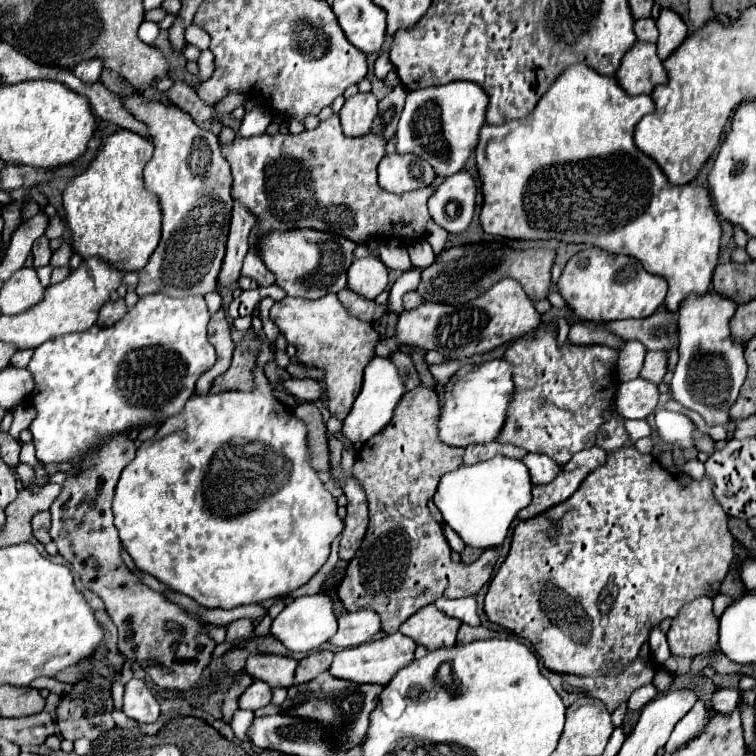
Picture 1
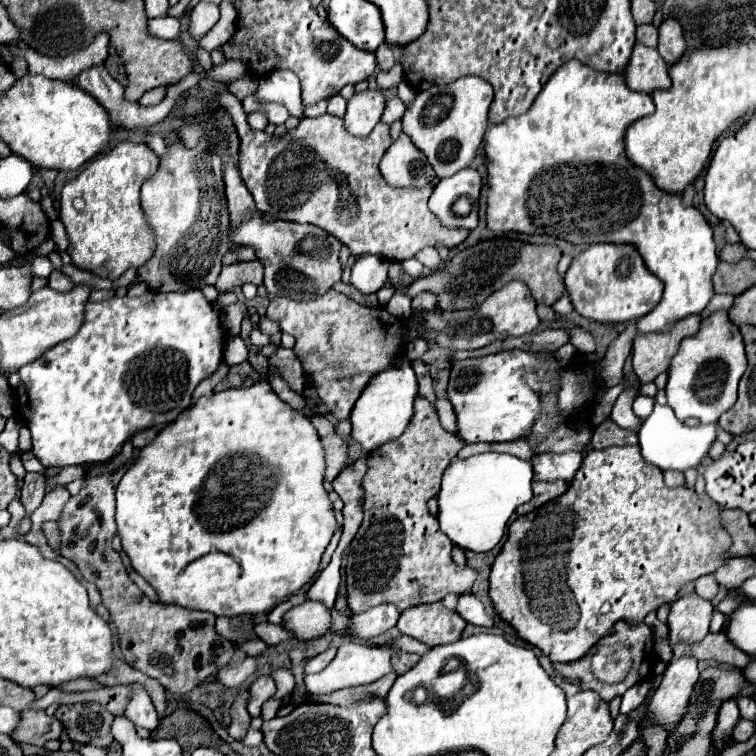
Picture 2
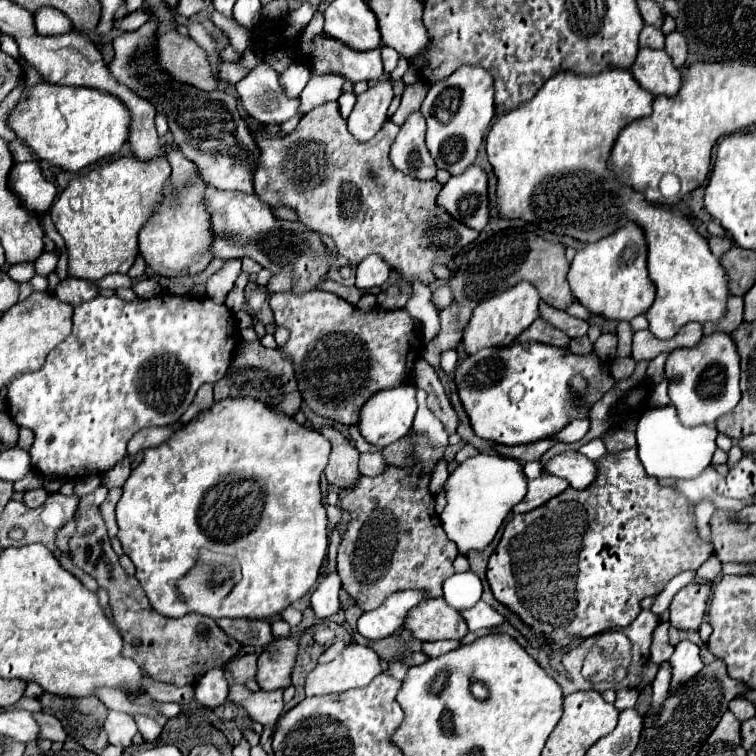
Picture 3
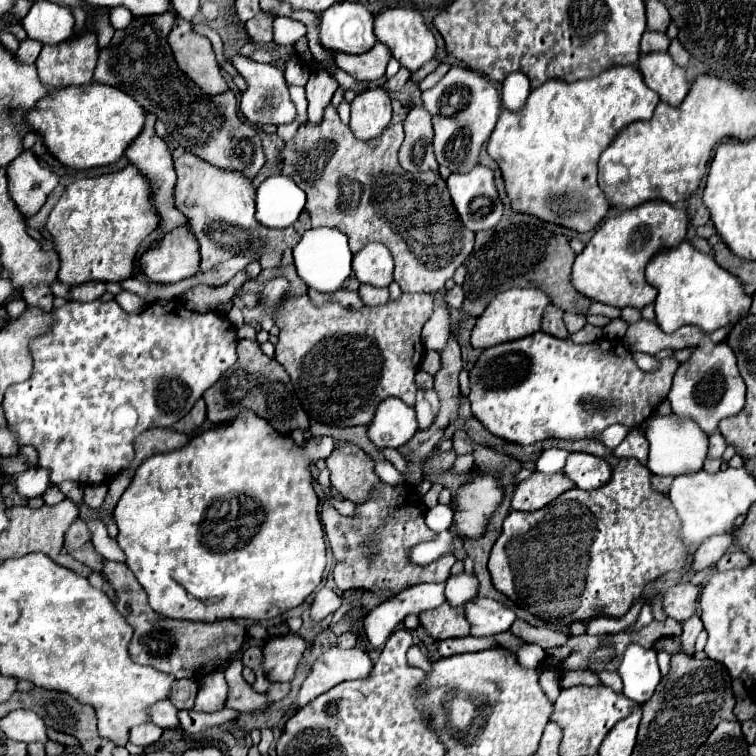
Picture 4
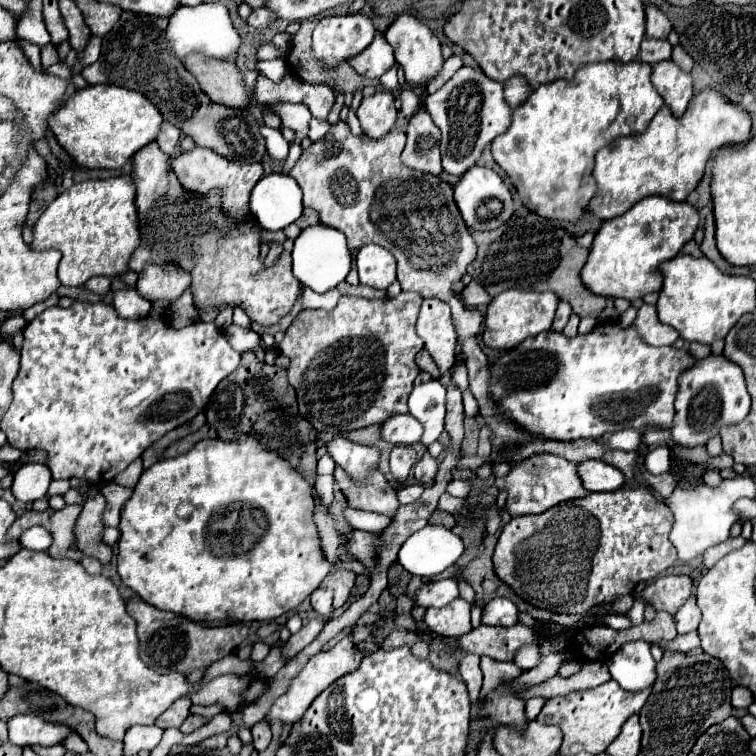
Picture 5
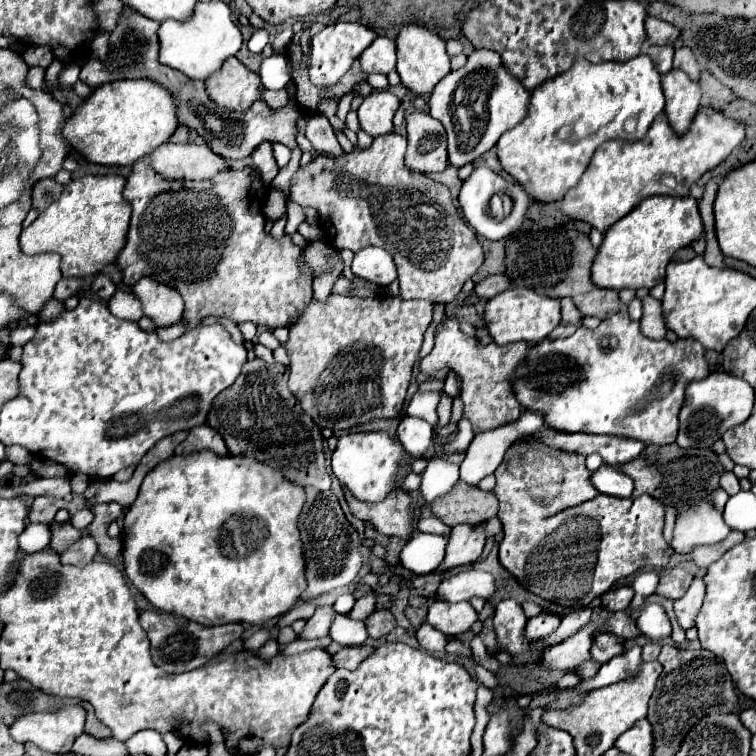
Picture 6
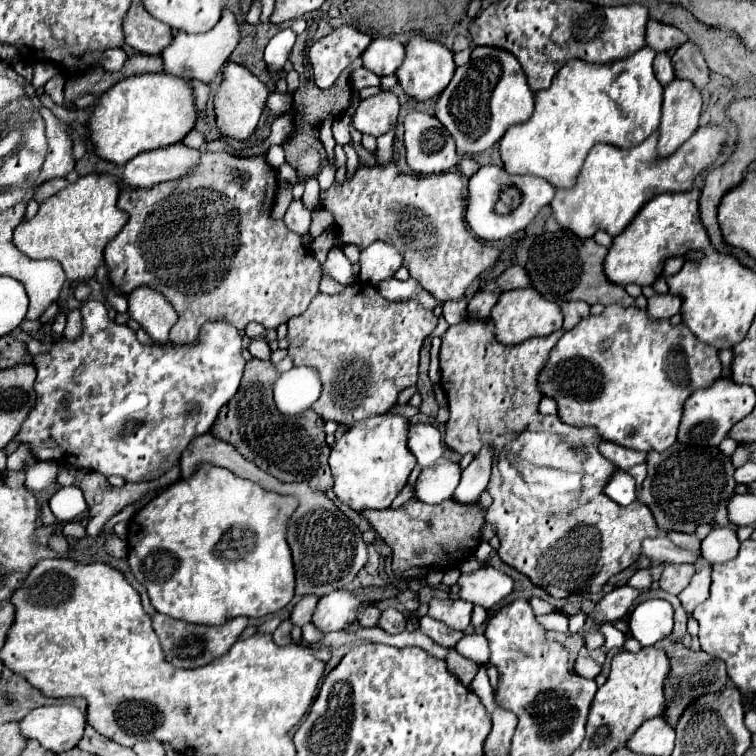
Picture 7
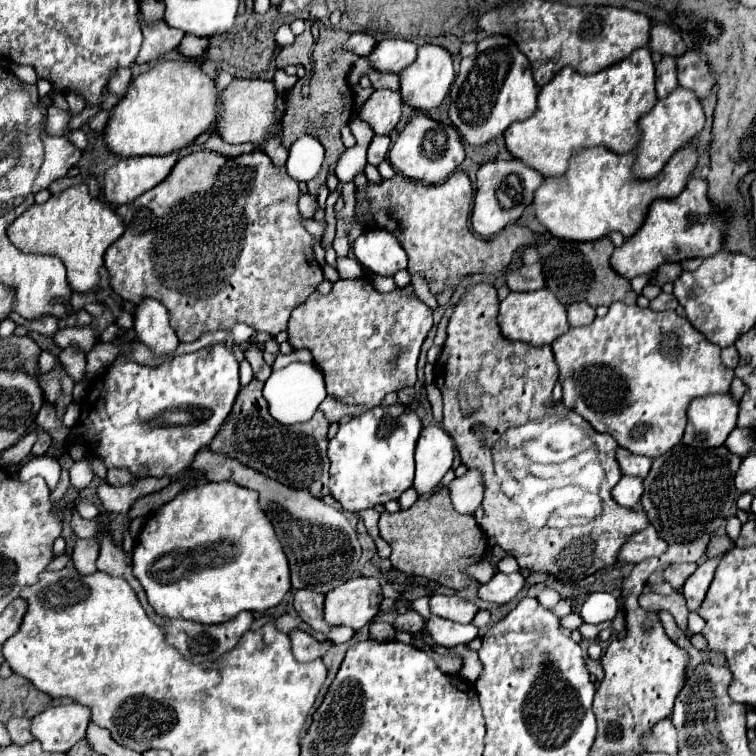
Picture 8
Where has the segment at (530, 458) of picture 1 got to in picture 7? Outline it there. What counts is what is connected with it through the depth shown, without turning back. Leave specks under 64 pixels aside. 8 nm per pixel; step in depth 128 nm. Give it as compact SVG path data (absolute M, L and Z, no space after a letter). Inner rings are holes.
M616 472L610 478L610 484L604 488L604 494L620 506L628 506L636 500L636 480L628 472Z

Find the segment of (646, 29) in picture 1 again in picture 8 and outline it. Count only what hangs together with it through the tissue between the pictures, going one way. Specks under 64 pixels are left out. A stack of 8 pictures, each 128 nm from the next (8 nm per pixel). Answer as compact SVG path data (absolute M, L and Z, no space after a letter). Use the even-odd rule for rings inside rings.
M664 56L660 64L656 66L656 92L658 98L666 98L674 88L678 88L676 80L676 60L670 56Z

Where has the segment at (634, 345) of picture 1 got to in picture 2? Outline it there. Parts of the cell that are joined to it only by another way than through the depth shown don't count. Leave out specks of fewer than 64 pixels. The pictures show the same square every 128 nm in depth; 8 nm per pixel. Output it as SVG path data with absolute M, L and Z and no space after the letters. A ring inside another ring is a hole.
M570 60L544 84L526 114L492 124L484 136L490 184L486 208L488 228L494 232L514 230L526 234L550 234L572 244L634 244L642 254L646 268L664 282L664 296L660 304L638 320L640 334L666 332L678 320L690 314L700 314L714 296L712 276L718 266L712 228L702 212L694 206L684 206L676 194L660 192L650 176L642 170L638 172L624 154L626 126L652 112L652 96L630 90L622 74L598 72L578 60ZM630 386L625 389L617 398L610 414L610 420L616 422L622 428L630 428L630 430L638 430L640 418L634 416L632 404L637 396L635 387Z

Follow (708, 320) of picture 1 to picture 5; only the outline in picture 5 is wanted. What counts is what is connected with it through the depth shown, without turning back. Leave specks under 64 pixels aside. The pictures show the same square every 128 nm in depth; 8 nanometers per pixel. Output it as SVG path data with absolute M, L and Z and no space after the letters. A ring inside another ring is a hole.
M708 356L700 360L694 368L686 370L678 378L678 396L676 396L676 416L672 426L672 438L676 444L694 448L706 446L706 442L718 436L722 426L742 422L750 412L750 394L746 390L742 370L728 362L724 356Z

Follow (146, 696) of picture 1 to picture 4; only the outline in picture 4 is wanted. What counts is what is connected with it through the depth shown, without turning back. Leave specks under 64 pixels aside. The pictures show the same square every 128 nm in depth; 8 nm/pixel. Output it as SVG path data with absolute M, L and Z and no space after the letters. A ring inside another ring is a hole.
M152 722L134 726L134 728L130 730L130 742L132 742L132 744L138 744L138 746L150 746L150 744L154 744L160 736L162 736L162 728L158 728L158 726L152 724Z

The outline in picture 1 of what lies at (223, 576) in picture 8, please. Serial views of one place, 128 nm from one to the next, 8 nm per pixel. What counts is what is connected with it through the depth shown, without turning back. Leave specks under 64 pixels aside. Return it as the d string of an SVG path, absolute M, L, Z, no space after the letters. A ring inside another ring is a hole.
M256 366L254 370L254 388L250 392L228 392L228 394L208 394L208 396L192 396L184 410L178 416L172 416L168 420L168 424L164 424L160 430L160 434L166 434L167 437L157 441L146 441L138 448L136 458L122 470L122 476L116 484L116 496L114 496L114 526L120 532L120 540L122 546L126 548L126 552L132 556L134 564L138 570L152 574L154 578L158 578L162 584L166 584L168 588L180 588L174 586L174 578L176 578L176 566L178 564L188 564L193 560L193 550L196 550L196 555L204 554L204 552L216 552L216 550L228 550L234 552L236 556L240 556L240 562L246 562L248 570L252 572L252 578L256 578L254 584L242 584L242 586L232 586L232 602L226 598L218 598L216 604L212 600L206 600L200 604L204 606L216 606L216 608L234 608L234 606L246 606L246 604L260 604L264 600L270 598L278 598L284 594L290 594L292 590L304 586L326 562L328 554L330 554L330 544L332 540L342 532L344 522L338 518L336 514L336 498L324 488L322 480L318 478L318 472L312 468L312 454L310 454L310 446L308 446L308 428L306 424L296 418L286 406L282 406L280 400L276 400L274 390L264 374L264 370L260 366Z

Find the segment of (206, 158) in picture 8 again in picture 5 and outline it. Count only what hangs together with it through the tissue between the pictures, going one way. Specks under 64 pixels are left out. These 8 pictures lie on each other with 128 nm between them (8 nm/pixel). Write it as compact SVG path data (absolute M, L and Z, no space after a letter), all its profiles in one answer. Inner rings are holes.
M148 144L142 152L136 152L132 158L132 180L136 184L136 210L140 220L140 246L134 250L128 266L136 274L142 272L144 264L178 264L184 272L192 276L190 292L194 298L196 310L212 310L212 308L242 308L252 322L260 326L272 326L280 322L294 306L302 292L302 284L292 276L292 258L290 250L284 250L272 266L264 266L260 258L260 232L262 228L250 216L246 220L236 220L222 206L222 190L212 190L202 196L198 192L186 192L180 180L172 174L168 166L168 154L164 154L158 144Z

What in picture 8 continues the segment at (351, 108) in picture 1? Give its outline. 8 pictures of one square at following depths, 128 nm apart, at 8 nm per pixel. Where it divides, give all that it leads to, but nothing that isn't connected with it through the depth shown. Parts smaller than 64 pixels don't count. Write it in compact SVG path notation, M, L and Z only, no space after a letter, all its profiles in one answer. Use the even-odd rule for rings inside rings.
M374 90L358 116L372 126L374 134L390 134L402 116L402 94L398 90Z

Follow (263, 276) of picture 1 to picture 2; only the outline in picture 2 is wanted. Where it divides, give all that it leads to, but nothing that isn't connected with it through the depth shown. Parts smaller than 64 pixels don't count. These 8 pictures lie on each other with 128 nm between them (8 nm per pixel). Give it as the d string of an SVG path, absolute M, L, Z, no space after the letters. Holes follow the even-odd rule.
M258 260L224 266L218 276L218 282L214 286L218 292L230 292L232 288L242 286L246 282L262 284L262 264Z

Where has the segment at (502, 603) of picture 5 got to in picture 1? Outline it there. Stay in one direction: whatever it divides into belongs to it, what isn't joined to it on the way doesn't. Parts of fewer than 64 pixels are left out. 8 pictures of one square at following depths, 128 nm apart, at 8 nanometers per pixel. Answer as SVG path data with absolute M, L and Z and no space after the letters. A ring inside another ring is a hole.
M464 596L464 598L456 598L456 600L448 600L448 598L440 598L438 602L434 602L444 614L454 616L458 620L462 620L464 624L470 626L480 626L480 616L478 616L478 606L476 606L476 598L474 596Z

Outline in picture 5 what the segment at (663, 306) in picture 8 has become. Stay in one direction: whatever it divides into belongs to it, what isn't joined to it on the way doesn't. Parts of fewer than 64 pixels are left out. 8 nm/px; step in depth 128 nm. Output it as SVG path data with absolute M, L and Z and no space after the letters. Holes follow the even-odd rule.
M644 304L638 310L634 326L642 340L646 340L646 344L650 346L672 346L678 338L678 332L674 328L660 324L654 304Z

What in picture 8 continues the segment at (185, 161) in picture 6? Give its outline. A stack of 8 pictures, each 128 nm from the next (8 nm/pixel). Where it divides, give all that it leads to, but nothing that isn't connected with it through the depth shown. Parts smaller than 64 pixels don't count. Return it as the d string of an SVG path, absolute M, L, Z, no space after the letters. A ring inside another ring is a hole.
M178 154L120 158L104 174L104 200L118 206L142 196L170 174L176 158Z

